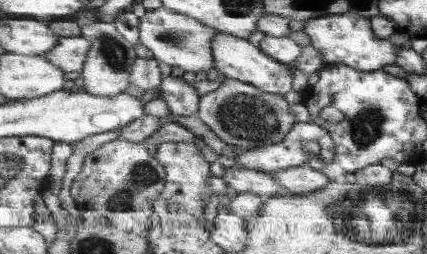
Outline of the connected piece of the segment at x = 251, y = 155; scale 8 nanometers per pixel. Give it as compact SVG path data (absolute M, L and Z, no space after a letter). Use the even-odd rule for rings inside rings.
M311 120L294 125L293 128L290 129L290 132L285 136L284 141L274 143L273 145L260 145L256 149L243 149L242 147L234 146L233 152L235 152L235 159L242 167L275 174L275 172L278 172L279 170L304 165L308 162L308 159L313 155L306 151L304 146L302 146L302 142L304 141L317 142L322 148L324 148L324 158L326 158L326 160L335 159L337 144L332 138L330 131L322 128L322 126Z

